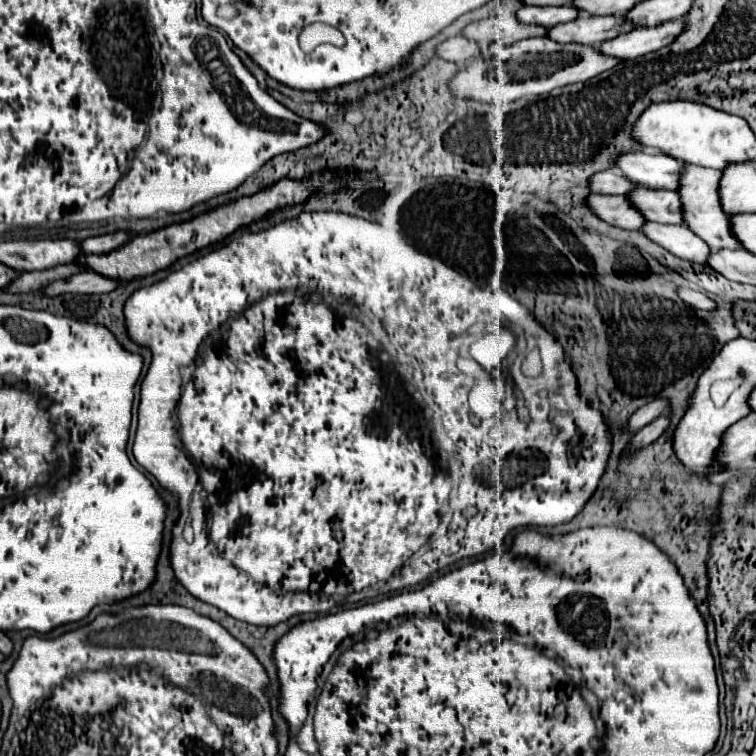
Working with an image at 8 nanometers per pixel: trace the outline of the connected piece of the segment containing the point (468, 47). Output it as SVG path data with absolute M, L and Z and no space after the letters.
M449 38L443 44L437 46L437 58L443 58L447 62L455 62L455 64L463 64L467 62L467 58L473 58L479 52L479 46L475 42L467 42L465 38Z

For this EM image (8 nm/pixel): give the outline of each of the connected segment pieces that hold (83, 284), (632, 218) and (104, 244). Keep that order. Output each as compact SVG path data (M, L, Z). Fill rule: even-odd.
M79 272L69 278L61 278L59 282L49 284L43 288L43 294L49 298L61 296L61 294L103 294L107 290L115 290L121 282L111 282L111 278L101 278L95 272Z
M589 194L585 198L589 210L605 220L611 226L623 228L623 230L639 230L643 226L643 216L639 214L639 210L635 210L631 206L631 202L627 202L625 196L619 194Z
M113 232L105 236L95 236L95 238L85 238L79 248L83 254L107 254L119 246L123 246L129 240L127 232Z

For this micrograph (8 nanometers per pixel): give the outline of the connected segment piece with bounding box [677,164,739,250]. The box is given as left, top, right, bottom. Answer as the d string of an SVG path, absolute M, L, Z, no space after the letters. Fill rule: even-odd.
M695 164L683 166L679 188L677 188L677 194L681 198L681 208L683 208L683 222L693 234L703 238L703 242L713 250L739 248L739 242L735 242L735 238L729 232L729 216L723 212L719 202L719 194L717 194L719 174L721 170L711 170L711 168L703 168Z

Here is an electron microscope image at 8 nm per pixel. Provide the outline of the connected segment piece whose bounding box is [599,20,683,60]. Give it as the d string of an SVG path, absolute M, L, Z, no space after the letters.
M683 20L669 22L655 28L633 28L631 32L619 34L619 38L603 42L599 46L599 52L621 60L633 60L671 44L681 30L683 30Z

